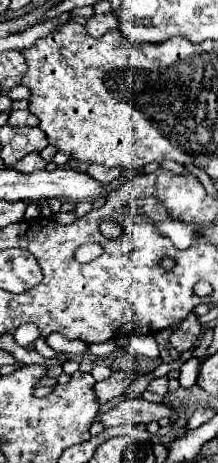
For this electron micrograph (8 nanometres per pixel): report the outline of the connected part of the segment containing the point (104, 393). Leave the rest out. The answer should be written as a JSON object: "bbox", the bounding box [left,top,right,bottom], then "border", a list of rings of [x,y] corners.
{"bbox":[93,372,129,406],"border":[[[113,372],[107,380],[97,382],[93,386],[93,394],[95,394],[97,404],[101,406],[101,404],[105,404],[105,402],[109,402],[113,398],[119,398],[125,392],[127,386],[129,386],[129,378],[123,376],[121,372]]]}

